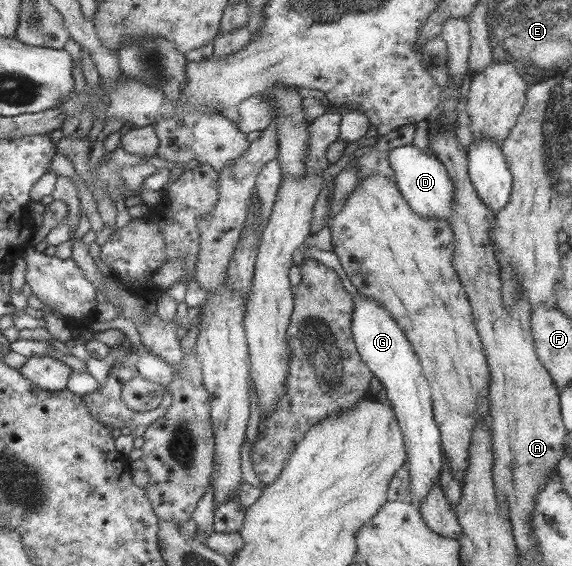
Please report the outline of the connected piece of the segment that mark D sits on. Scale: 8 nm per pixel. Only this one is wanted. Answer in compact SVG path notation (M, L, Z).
M413 144L394 148L389 154L388 161L391 162L392 169L396 172L395 184L402 193L404 201L420 218L444 220L446 224L450 225L455 186L452 185L451 176L447 172L446 166L435 155L426 154Z

